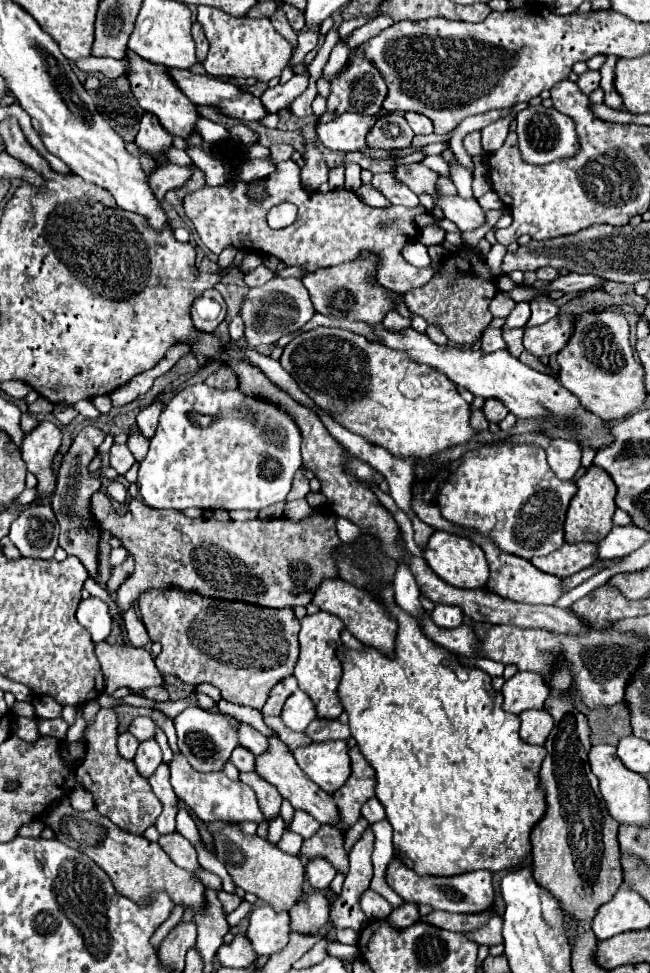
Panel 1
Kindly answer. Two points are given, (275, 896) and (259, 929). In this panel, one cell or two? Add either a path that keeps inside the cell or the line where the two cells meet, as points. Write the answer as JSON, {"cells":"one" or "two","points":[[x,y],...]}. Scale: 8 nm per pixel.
{"cells":"two","points":[[265,904],[270,905],[272,908],[274,908],[274,910],[277,910],[278,912],[288,912]]}

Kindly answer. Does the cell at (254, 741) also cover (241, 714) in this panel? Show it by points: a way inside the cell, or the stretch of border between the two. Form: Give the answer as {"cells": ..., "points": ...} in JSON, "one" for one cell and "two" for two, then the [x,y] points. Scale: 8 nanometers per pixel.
{"cells":"two","points":[[236,724],[249,724],[250,726],[252,726],[252,728],[255,728],[256,730],[258,730],[258,732],[261,732],[264,736],[268,737]]}

